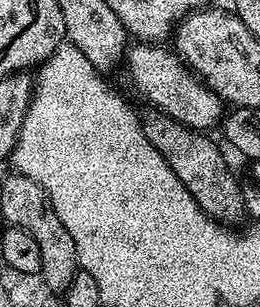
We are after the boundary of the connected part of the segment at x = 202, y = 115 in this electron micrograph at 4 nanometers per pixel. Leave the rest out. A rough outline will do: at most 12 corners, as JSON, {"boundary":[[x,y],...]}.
{"boundary":[[134,43],[124,69],[157,112],[210,131],[224,102],[158,43]]}

